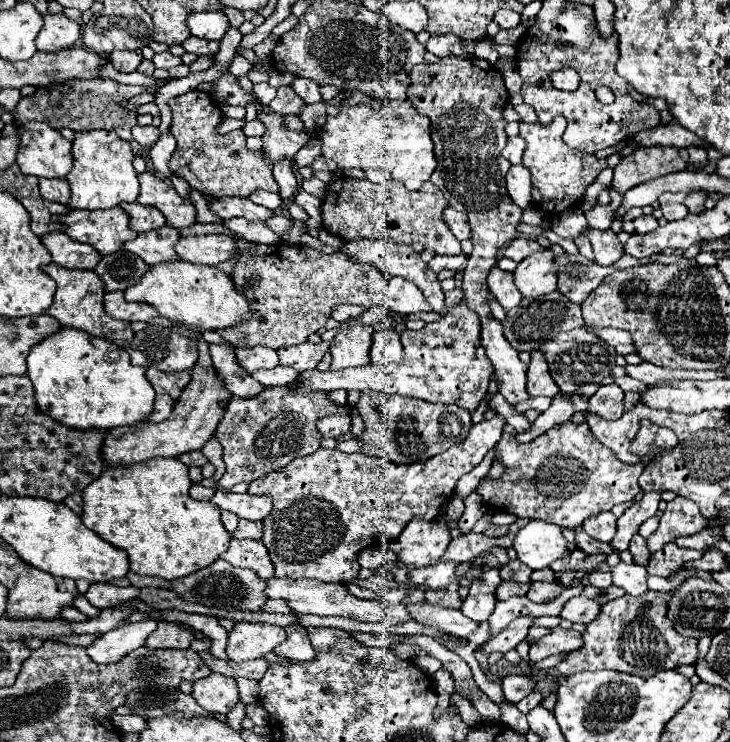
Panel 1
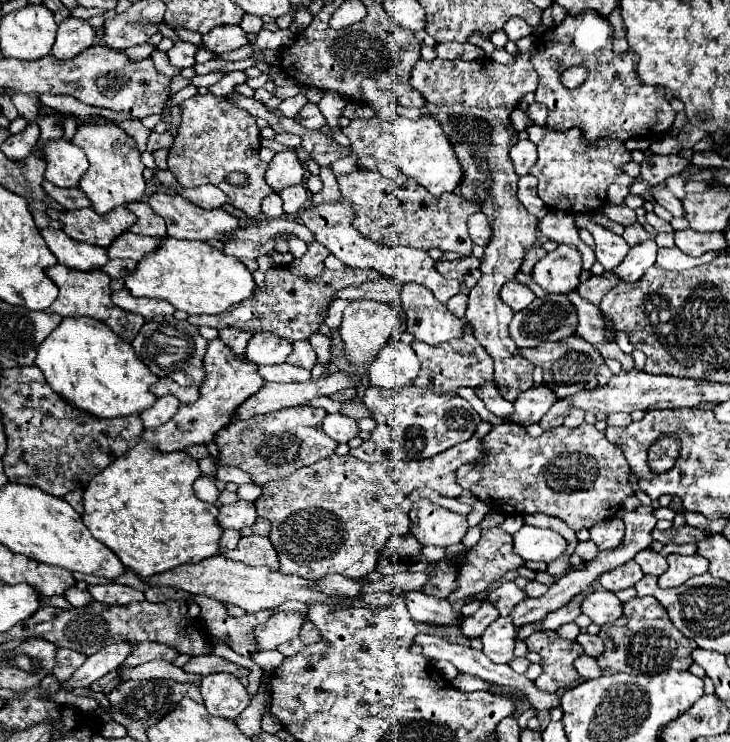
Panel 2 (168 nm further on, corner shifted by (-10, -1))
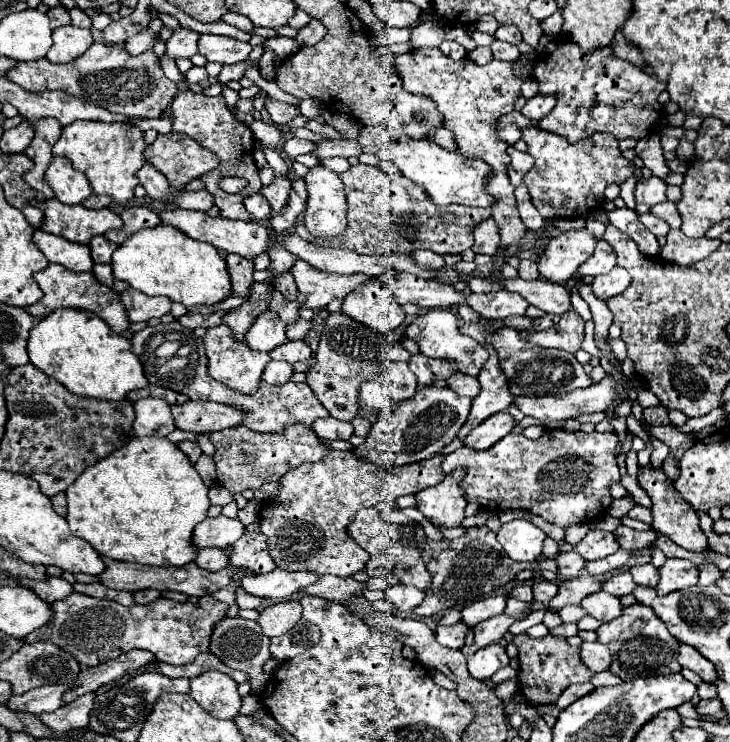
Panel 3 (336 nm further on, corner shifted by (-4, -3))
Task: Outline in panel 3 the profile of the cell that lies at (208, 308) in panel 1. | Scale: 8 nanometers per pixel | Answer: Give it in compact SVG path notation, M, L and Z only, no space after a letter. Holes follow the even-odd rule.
M170 224L140 230L126 238L112 256L114 278L128 282L148 296L166 296L188 306L216 304L230 296L230 276L224 258L208 242L198 242Z

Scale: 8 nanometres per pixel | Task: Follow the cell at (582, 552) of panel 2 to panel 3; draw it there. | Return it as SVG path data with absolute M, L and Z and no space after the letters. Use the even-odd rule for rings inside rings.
M574 550L570 552L564 552L564 554L558 554L556 556L556 566L558 566L558 574L562 578L574 578L582 572L584 568L584 558L580 558L580 554L576 554Z

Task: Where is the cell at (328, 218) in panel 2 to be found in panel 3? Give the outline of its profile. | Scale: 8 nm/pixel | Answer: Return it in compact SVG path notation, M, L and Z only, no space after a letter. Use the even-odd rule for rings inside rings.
M322 164L308 170L304 176L308 188L308 208L304 224L316 238L332 238L342 232L342 216L346 216L346 198L342 180L336 172Z

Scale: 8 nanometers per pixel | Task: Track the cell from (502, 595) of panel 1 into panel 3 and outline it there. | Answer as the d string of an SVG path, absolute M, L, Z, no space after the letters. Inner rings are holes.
M484 596L478 602L472 602L462 610L462 622L470 628L480 624L482 620L488 620L496 614L500 614L506 606L506 596Z

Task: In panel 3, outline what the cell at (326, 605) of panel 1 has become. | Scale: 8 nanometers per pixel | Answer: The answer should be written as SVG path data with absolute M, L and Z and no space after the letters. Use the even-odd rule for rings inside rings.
M102 558L106 564L106 570L102 574L98 574L96 578L100 580L100 584L104 584L106 588L116 588L116 590L128 590L128 592L136 592L136 590L144 590L144 588L156 588L156 590L178 590L184 592L188 596L206 596L212 594L228 584L236 584L238 592L236 592L236 602L238 608L260 608L262 606L262 598L254 598L252 594L244 594L244 590L240 590L240 580L232 580L230 576L236 572L236 568L222 568L220 572L208 572L198 568L194 562L188 562L184 566L172 568L148 568L142 564L130 564L130 562L116 562L116 560L108 560Z

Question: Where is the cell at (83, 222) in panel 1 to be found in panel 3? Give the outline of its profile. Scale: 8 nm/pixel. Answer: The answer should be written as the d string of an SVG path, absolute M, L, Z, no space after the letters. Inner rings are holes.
M46 200L42 212L44 220L40 230L78 244L88 244L90 238L104 234L106 230L122 228L122 218L110 208L90 210L84 206L66 206L56 200Z

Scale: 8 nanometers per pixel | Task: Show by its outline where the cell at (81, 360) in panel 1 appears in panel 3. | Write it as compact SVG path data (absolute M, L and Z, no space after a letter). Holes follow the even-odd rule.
M56 308L34 326L28 338L30 362L44 374L62 382L78 396L124 400L126 392L148 386L142 364L132 352L132 342L114 330L90 310Z

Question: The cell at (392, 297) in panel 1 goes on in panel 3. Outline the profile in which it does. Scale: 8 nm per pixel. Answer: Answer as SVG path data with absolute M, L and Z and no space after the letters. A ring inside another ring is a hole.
M428 310L424 314L420 314L412 326L406 328L406 334L412 334L412 338L416 338L420 352L428 358L440 358L450 362L456 370L460 370L462 374L470 374L470 376L478 376L480 368L486 364L488 360L488 350L484 346L480 346L476 340L472 340L470 336L464 336L458 330L458 318L450 312L450 310Z

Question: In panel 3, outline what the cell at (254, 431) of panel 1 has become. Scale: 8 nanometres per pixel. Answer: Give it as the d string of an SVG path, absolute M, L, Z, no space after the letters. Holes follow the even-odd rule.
M244 426L226 428L220 432L210 434L216 452L216 474L218 484L226 488L230 494L242 494L244 490L256 490L266 482L276 482L290 470L298 468L304 462L316 462L324 458L330 450L320 446L318 436L310 430L304 430L304 426L290 426L284 434L256 434Z

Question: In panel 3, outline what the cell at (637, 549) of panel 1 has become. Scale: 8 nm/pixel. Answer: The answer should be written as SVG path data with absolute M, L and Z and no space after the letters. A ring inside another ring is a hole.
M644 564L644 566L634 566L630 570L634 582L638 586L648 586L648 588L654 588L658 584L658 570L652 566L652 564Z

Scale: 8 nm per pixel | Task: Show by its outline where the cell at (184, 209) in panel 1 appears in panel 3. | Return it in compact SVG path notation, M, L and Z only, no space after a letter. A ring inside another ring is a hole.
M170 210L170 212L162 212L160 220L164 224L170 224L178 230L182 230L184 234L188 234L194 240L202 240L202 242L210 242L214 244L218 250L224 250L228 254L238 254L242 258L254 260L256 256L260 256L262 252L266 252L268 246L268 228L260 222L228 222L226 218L210 218L204 212L196 212L196 210Z

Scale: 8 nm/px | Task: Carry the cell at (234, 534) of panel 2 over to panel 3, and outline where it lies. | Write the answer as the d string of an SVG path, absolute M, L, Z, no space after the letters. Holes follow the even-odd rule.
M204 548L204 550L200 550L196 554L194 562L198 566L204 566L204 570L210 570L210 572L218 572L218 570L222 570L226 566L226 558L224 558L222 550L218 550L218 548Z

